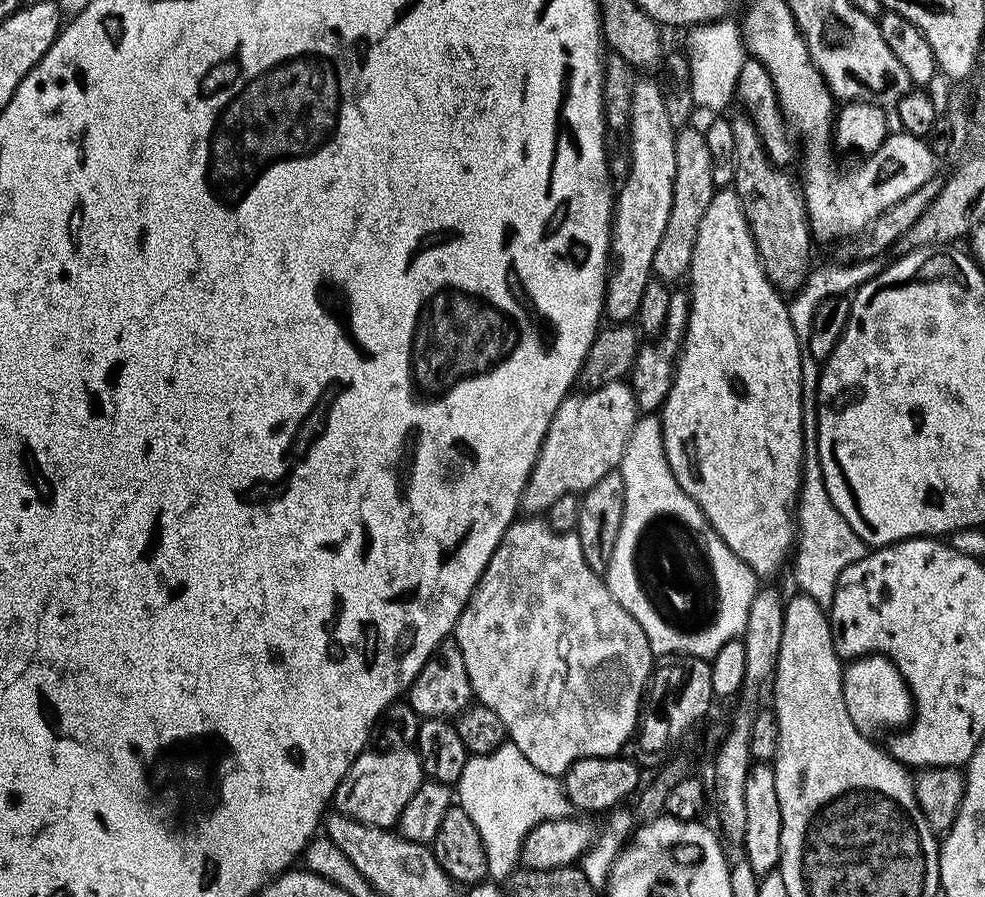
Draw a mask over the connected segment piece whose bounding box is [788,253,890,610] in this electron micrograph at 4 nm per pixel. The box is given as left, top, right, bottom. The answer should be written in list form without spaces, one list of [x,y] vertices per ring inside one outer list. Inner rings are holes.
[[[884,253],[882,255],[876,255],[874,258],[870,259],[862,259],[858,261],[851,261],[851,262],[831,262],[832,264],[824,264],[816,269],[811,269],[809,271],[809,274],[807,278],[804,280],[803,286],[800,288],[799,292],[795,293],[788,304],[788,313],[790,314],[790,322],[791,326],[794,327],[794,334],[797,335],[798,340],[801,344],[800,347],[800,357],[802,358],[802,406],[803,406],[803,420],[802,420],[802,426],[803,426],[803,442],[801,444],[802,451],[804,451],[804,462],[802,464],[802,482],[800,481],[797,491],[797,503],[794,508],[794,522],[796,525],[796,543],[794,546],[794,552],[796,548],[796,554],[794,556],[794,562],[792,564],[792,576],[794,578],[795,584],[799,587],[797,588],[803,595],[806,595],[808,597],[814,598],[816,602],[818,602],[819,605],[822,605],[824,609],[829,609],[833,602],[833,594],[834,590],[837,586],[837,580],[841,576],[842,570],[846,568],[846,566],[852,565],[856,561],[860,561],[862,557],[866,556],[868,553],[868,546],[866,543],[864,543],[864,540],[858,538],[858,534],[854,533],[853,527],[850,526],[848,522],[846,522],[846,518],[842,517],[842,514],[839,513],[838,508],[834,506],[834,502],[830,499],[830,494],[826,491],[826,484],[825,480],[822,478],[822,468],[821,468],[821,458],[818,454],[818,446],[817,446],[817,412],[816,412],[816,402],[817,402],[817,386],[818,382],[820,381],[820,364],[813,358],[812,354],[810,354],[810,350],[807,346],[809,342],[809,336],[810,336],[810,330],[812,328],[812,322],[813,318],[816,314],[817,308],[820,306],[822,301],[825,301],[828,298],[836,297],[836,296],[843,296],[843,295],[849,295],[850,293],[853,293],[856,291],[857,288],[860,288],[862,285],[864,285],[868,281],[872,281],[875,277],[878,276],[884,270],[886,267],[888,267],[890,263],[890,258],[887,253]]]

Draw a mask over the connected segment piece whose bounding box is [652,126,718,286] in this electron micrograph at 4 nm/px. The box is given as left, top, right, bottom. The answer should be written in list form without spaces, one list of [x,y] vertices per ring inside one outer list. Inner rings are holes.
[[[687,126],[676,133],[674,146],[674,198],[670,206],[670,218],[666,222],[666,231],[662,242],[658,242],[658,251],[654,253],[652,275],[657,280],[672,286],[675,280],[683,281],[688,275],[688,267],[694,254],[694,242],[698,238],[698,226],[702,226],[702,214],[710,206],[712,196],[717,192],[714,186],[710,150],[706,146],[703,131],[695,126]]]

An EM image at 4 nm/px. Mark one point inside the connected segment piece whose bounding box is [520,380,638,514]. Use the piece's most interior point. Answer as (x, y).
(586, 438)

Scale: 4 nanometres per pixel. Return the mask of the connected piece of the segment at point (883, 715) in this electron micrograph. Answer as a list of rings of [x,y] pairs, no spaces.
[[[872,653],[847,663],[843,674],[843,697],[855,728],[865,734],[876,730],[898,730],[911,723],[915,711],[908,684],[887,656]]]

